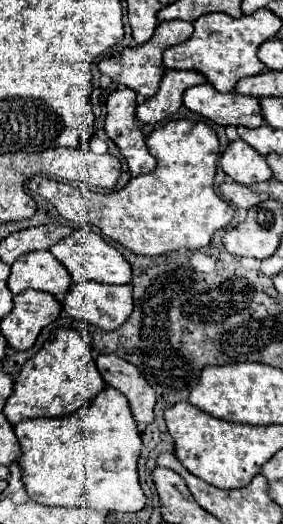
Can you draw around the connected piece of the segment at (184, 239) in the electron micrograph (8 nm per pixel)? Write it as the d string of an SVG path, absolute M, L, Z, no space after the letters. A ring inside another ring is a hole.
M172 119L150 133L150 137L146 139L146 147L156 159L156 169L148 175L130 179L120 191L92 191L88 187L60 183L46 177L34 177L28 187L32 193L48 199L64 219L74 221L78 225L94 225L106 237L118 241L136 255L162 255L178 251L180 247L192 251L206 247L218 229L226 229L234 213L232 207L214 193L212 185L218 161L218 137L214 129L204 121Z

